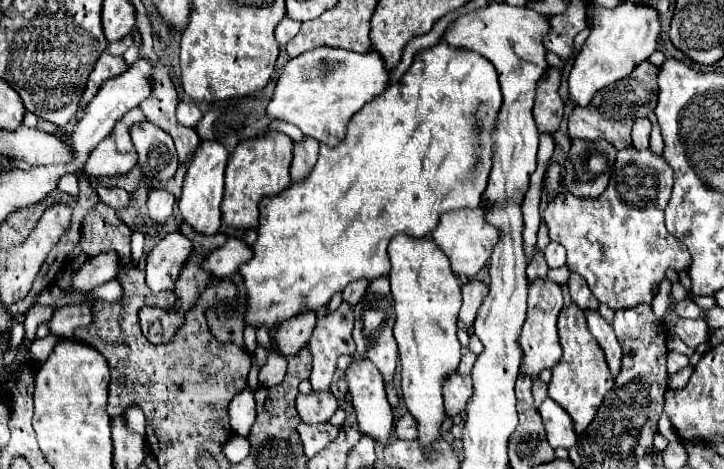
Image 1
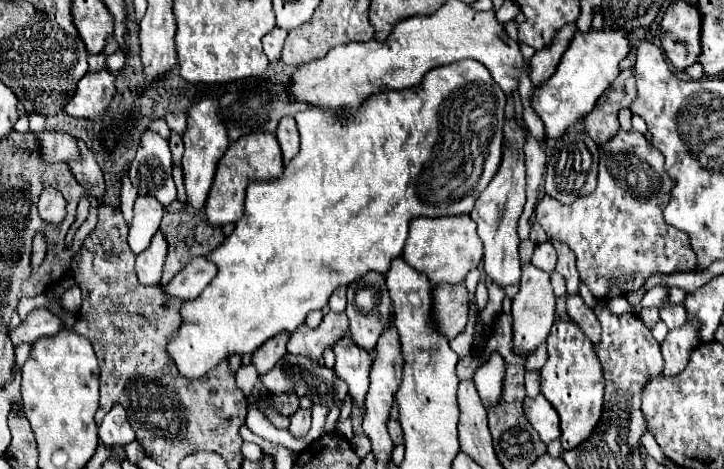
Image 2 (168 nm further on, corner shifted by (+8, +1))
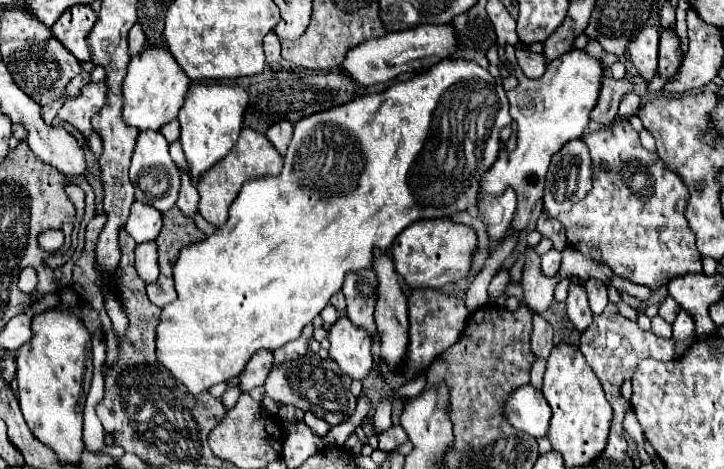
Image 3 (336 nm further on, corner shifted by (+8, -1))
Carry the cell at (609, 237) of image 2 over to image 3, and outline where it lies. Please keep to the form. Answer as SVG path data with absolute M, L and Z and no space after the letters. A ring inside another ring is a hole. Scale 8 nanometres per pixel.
M616 121L610 127L594 129L584 135L584 141L590 149L592 157L592 173L594 173L594 187L592 191L576 203L568 213L560 213L556 217L564 229L570 245L578 249L582 255L608 265L614 275L628 279L636 285L648 285L652 289L658 289L672 281L674 277L692 275L702 271L702 257L698 261L698 249L696 249L696 237L684 219L684 207L688 201L688 189L684 181L666 169L666 165L660 161L660 157L640 145L638 133L632 129L628 121ZM622 165L628 165L628 169ZM620 169L620 171L618 171ZM606 173L608 179L602 179L600 175ZM632 173L632 175L630 175ZM630 175L630 177L628 177Z

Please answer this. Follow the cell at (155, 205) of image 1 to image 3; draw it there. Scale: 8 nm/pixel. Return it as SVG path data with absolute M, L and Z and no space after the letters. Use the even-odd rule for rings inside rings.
M134 201L124 229L136 243L146 243L146 241L154 241L154 237L160 233L160 225L162 225L162 215L158 209Z

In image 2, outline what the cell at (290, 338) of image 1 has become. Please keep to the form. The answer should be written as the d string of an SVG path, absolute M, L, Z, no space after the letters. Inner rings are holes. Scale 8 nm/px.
M278 335L276 339L268 339L254 355L252 355L252 365L256 367L258 375L268 373L276 361L286 353L286 341L290 335Z

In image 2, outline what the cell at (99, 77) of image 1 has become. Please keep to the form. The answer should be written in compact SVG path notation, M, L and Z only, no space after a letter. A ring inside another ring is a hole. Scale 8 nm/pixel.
M102 69L98 73L86 73L76 87L74 97L64 107L64 113L70 117L86 119L86 121L102 121L114 93L116 77Z

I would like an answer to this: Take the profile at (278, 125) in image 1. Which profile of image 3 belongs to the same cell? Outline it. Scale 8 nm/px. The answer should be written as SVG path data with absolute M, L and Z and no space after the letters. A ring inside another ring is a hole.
M448 59L436 63L432 69L428 69L422 75L416 75L404 83L396 83L388 87L382 93L372 93L358 97L354 101L348 101L344 105L336 105L328 111L314 113L312 117L304 117L294 125L294 137L288 147L288 153L284 157L284 169L278 177L260 177L246 181L234 203L230 205L230 217L228 221L210 237L206 237L200 243L192 243L180 251L180 257L174 265L174 281L178 299L162 309L160 325L156 333L156 357L158 361L178 379L182 381L192 395L198 395L204 389L210 389L216 383L222 383L226 379L232 379L240 375L240 371L246 367L248 359L260 351L260 349L278 349L296 337L300 337L300 331L304 325L312 323L312 319L328 305L330 297L338 293L344 285L348 271L360 271L370 269L374 263L374 251L380 249L382 253L388 251L392 241L398 237L400 231L404 231L410 223L418 219L436 219L436 217L452 217L460 211L476 209L478 205L478 193L480 193L480 181L484 173L494 165L498 151L500 151L500 139L498 133L502 127L512 123L512 117L508 113L508 99L502 85L488 73L488 69L482 69L476 61L468 59Z

